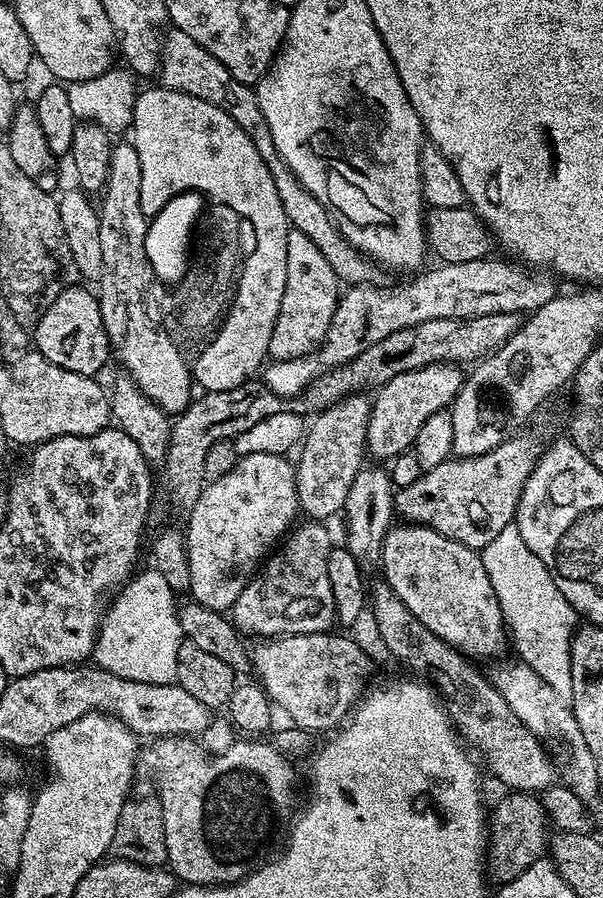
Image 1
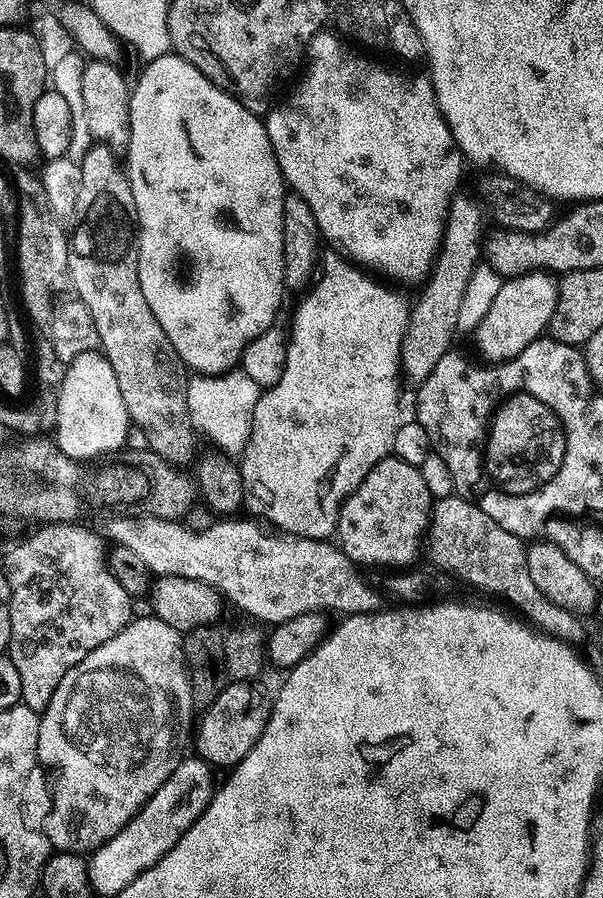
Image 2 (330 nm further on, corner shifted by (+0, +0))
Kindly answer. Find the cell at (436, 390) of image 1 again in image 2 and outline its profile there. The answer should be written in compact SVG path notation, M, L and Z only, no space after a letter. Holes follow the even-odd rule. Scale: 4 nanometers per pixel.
M541 270L527 272L503 281L489 313L474 331L474 338L487 359L492 362L509 360L517 356L530 342L539 340L549 331L554 306L560 297L560 285L555 275Z

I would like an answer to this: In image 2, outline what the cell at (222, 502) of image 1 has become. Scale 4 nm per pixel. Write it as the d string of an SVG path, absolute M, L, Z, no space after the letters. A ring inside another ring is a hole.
M336 250L328 251L332 252L326 253L327 251L325 251L318 264L318 276L321 276L321 280L317 279L296 304L296 313L292 316L292 329L287 329L286 332L284 369L278 382L274 382L269 388L261 391L258 402L254 406L252 432L248 435L246 446L239 457L241 460L238 461L238 469L247 496L247 511L252 511L253 513L249 513L253 517L267 522L273 529L315 540L328 540L335 533L344 499L364 481L366 474L370 474L370 470L374 470L374 466L378 466L378 462L382 462L387 456L392 455L394 434L398 434L398 426L402 423L402 416L400 416L400 380L402 381L400 351L408 329L410 315L410 300L407 300L402 293L395 292L394 289L387 288L384 284L379 284L372 277L375 275L369 274L347 255Z

